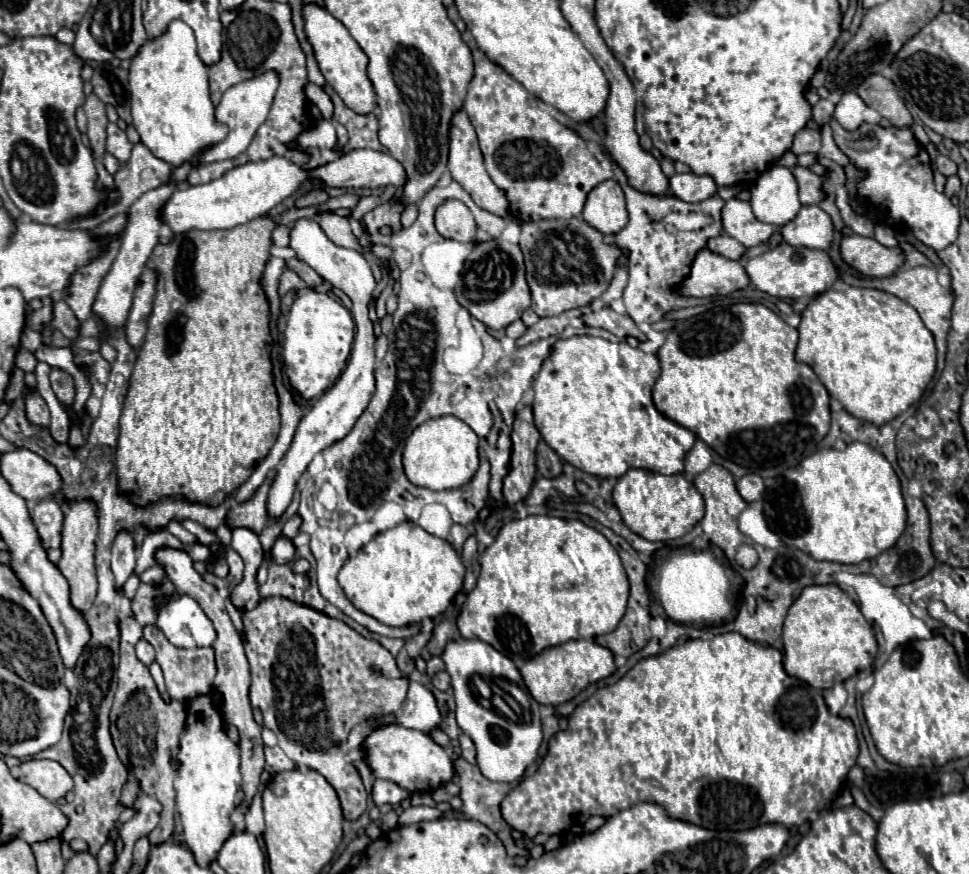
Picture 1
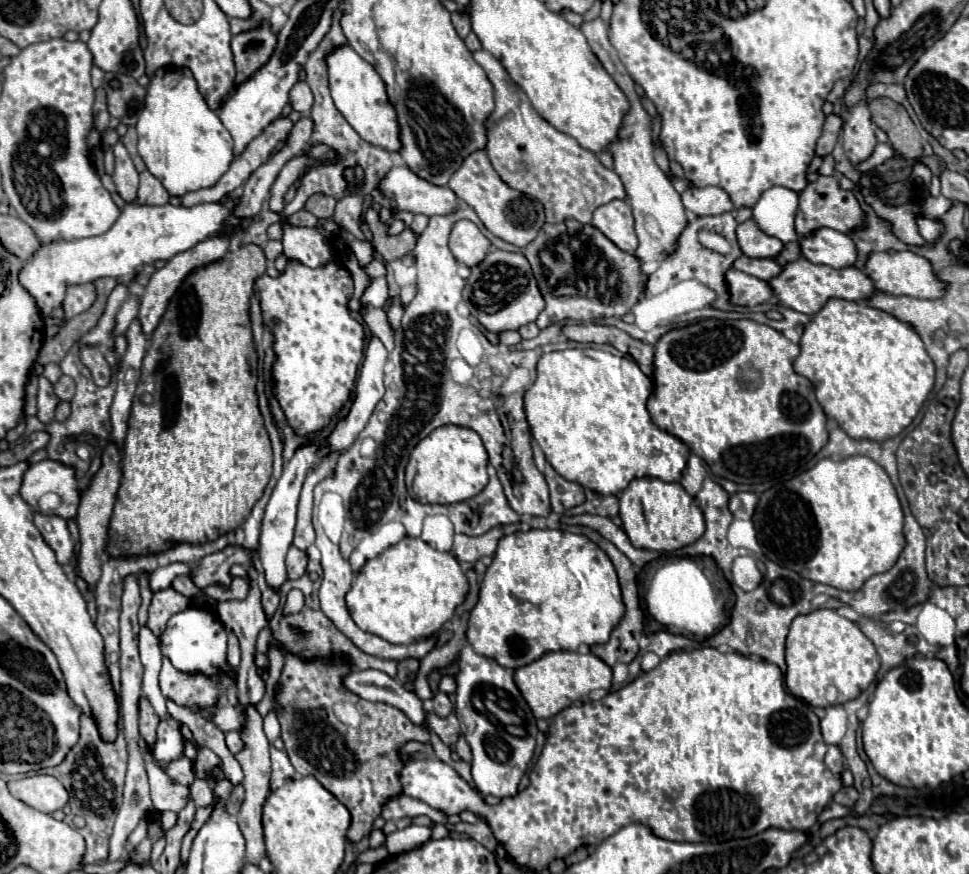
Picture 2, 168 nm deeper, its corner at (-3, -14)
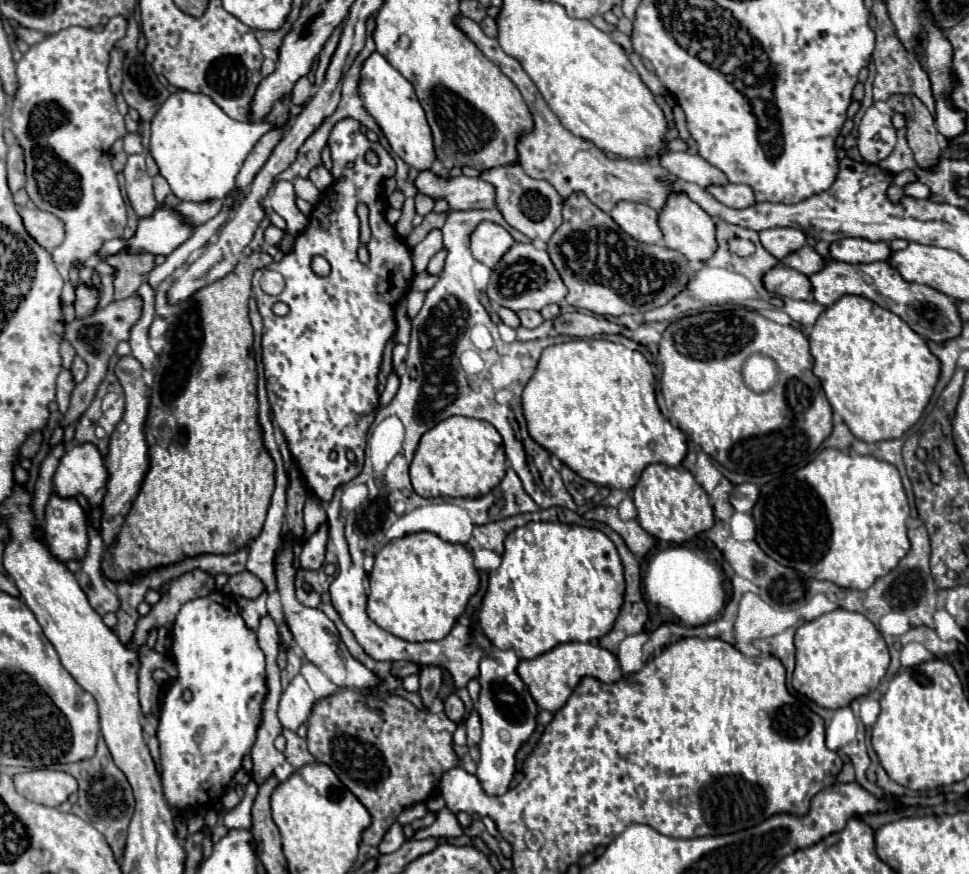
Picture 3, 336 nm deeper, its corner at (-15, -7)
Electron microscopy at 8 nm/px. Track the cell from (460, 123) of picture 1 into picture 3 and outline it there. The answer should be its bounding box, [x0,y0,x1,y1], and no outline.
[479,163,561,241]

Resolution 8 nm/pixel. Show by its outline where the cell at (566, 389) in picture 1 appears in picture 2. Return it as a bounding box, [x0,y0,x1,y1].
[523,348,689,496]

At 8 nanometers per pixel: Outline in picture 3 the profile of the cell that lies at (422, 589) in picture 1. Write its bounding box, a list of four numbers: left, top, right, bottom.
[367,531,479,641]

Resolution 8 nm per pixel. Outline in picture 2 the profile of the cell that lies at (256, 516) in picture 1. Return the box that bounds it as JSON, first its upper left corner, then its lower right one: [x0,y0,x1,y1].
[191,546,261,588]

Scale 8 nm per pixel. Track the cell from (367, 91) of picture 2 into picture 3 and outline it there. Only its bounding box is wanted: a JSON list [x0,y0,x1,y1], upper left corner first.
[357,53,435,169]

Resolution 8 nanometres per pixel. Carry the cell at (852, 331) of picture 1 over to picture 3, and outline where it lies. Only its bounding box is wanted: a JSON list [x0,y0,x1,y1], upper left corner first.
[809,295,941,443]

